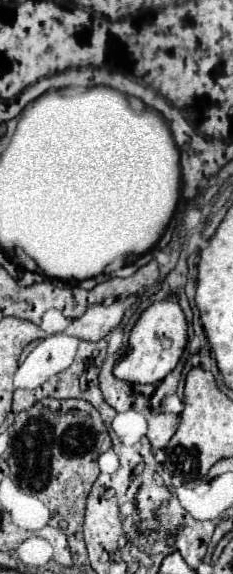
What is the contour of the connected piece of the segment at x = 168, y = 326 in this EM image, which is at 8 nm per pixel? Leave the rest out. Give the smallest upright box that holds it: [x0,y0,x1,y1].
[113,299,187,383]

